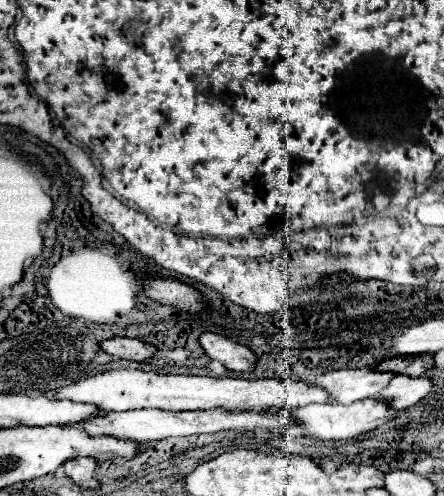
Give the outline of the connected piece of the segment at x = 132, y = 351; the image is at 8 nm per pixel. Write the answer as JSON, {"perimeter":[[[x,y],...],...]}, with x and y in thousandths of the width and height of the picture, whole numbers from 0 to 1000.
{"perimeter":[[[250,681],[227,690],[227,702],[245,710],[255,722],[300,726],[300,730],[327,730],[331,722],[345,722],[354,702],[322,685],[295,685],[295,681]]]}

